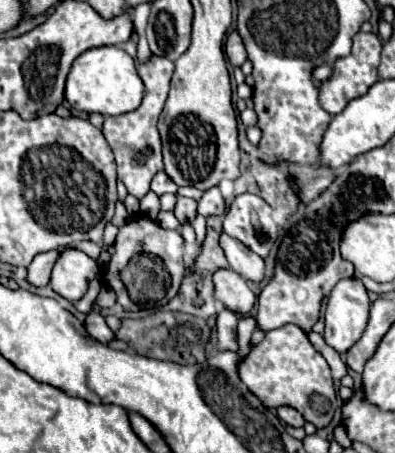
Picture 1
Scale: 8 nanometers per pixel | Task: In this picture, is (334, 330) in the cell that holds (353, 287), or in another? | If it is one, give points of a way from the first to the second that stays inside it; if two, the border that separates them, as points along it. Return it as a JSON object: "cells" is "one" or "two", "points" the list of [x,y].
{"cells":"one","points":[[339,295]]}

